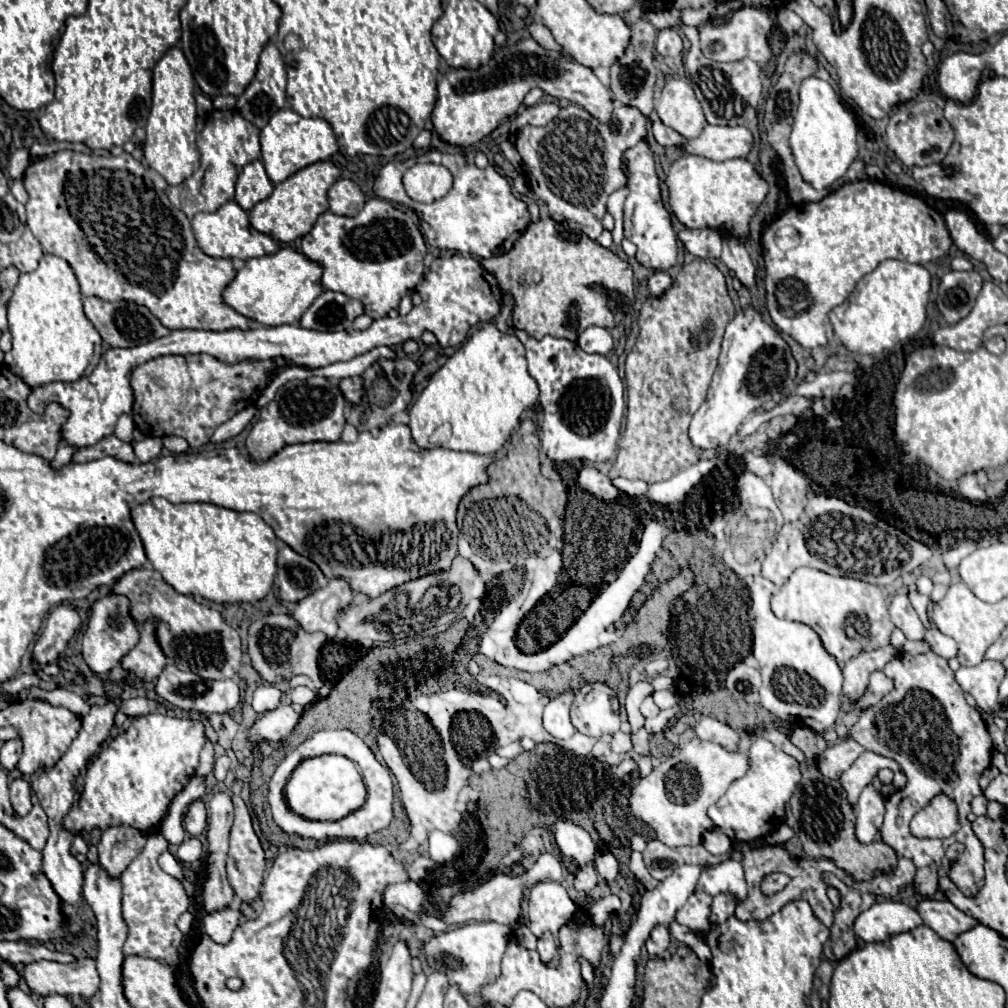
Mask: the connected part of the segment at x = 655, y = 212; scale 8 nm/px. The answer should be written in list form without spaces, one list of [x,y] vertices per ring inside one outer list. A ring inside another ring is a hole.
[[[642,140],[634,148],[628,148],[624,152],[624,156],[626,156],[628,168],[630,168],[630,180],[628,180],[630,194],[624,204],[624,238],[628,238],[630,242],[636,244],[636,248],[638,248],[636,260],[642,266],[652,268],[652,270],[668,270],[676,264],[678,240],[676,240],[676,232],[670,222],[670,214],[662,204],[660,180],[654,170],[654,156],[652,156],[646,140]]]

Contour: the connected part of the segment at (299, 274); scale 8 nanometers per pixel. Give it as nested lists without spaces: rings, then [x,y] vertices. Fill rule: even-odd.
[[[286,246],[276,254],[248,260],[244,268],[236,272],[234,280],[224,288],[222,300],[232,310],[258,324],[282,326],[298,324],[300,316],[310,308],[320,292],[320,266],[312,264],[306,256],[300,256],[298,250]]]

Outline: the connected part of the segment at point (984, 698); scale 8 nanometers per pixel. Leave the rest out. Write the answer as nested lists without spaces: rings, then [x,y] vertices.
[[[982,660],[978,666],[960,668],[954,674],[956,682],[974,696],[980,714],[986,724],[992,724],[994,704],[998,698],[998,686],[1004,678],[1004,666],[998,660]]]

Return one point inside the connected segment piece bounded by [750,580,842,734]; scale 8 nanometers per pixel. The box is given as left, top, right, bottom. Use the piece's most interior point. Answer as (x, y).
(801, 684)

